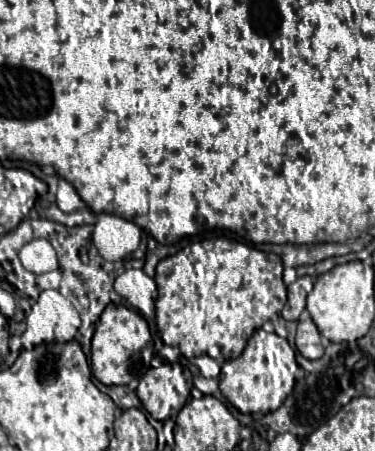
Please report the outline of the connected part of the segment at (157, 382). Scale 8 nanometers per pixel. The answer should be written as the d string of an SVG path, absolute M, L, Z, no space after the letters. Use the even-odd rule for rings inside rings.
M179 363L149 368L137 386L143 408L155 420L175 418L185 406L193 387L191 371Z

